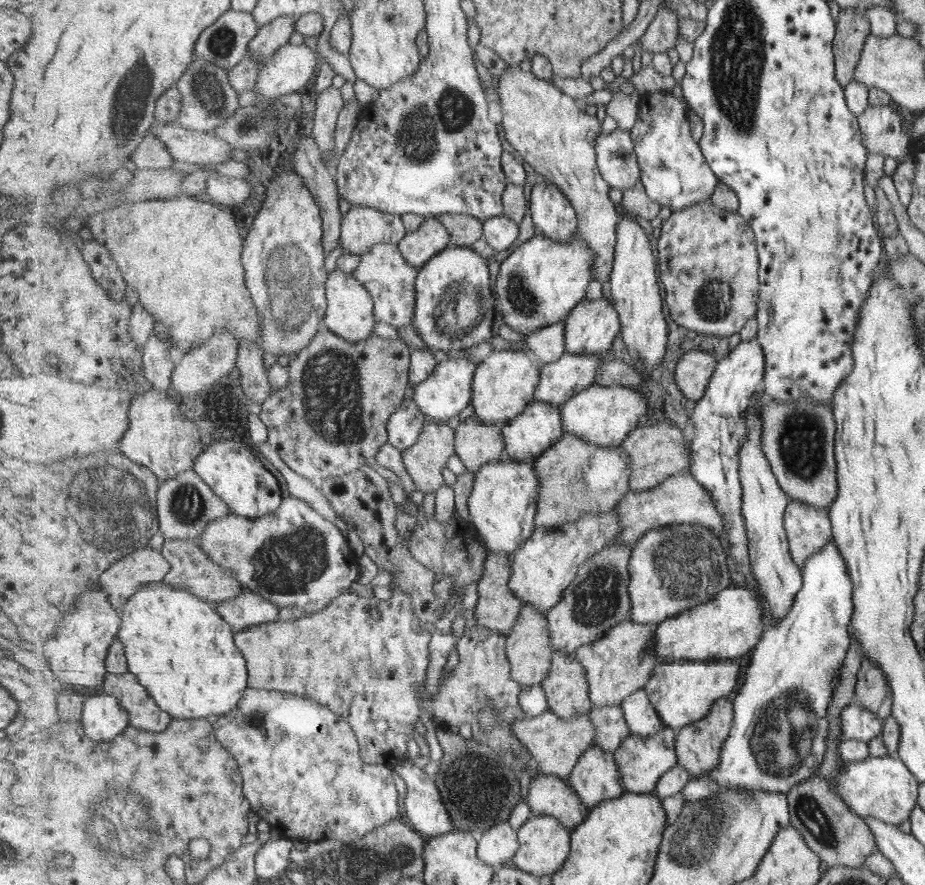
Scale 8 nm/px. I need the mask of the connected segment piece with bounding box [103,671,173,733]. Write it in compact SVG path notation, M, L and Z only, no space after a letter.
M108 673L103 686L104 692L120 699L130 714L130 724L152 732L161 732L171 724L173 716L165 712L141 684L137 674Z

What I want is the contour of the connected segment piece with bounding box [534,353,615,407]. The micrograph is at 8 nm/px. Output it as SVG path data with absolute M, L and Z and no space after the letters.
M566 353L559 361L542 368L535 401L562 407L589 386L596 385L597 374L605 362L613 360L609 353L601 356Z

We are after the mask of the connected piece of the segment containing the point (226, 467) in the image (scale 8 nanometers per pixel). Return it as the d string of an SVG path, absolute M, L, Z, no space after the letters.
M216 442L206 446L196 459L194 470L203 477L219 498L229 505L230 512L249 518L277 513L283 498L277 478L263 466L263 462L239 442Z

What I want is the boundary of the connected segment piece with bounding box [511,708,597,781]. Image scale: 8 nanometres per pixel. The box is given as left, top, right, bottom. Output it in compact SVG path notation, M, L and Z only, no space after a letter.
M550 708L539 716L527 716L522 720L517 720L511 727L513 727L513 735L517 736L519 741L531 751L531 756L535 757L540 774L557 775L567 781L573 769L576 768L579 758L595 745L597 731L589 715L590 712L591 710L587 713L577 711L577 716L565 720L559 718L559 715Z

